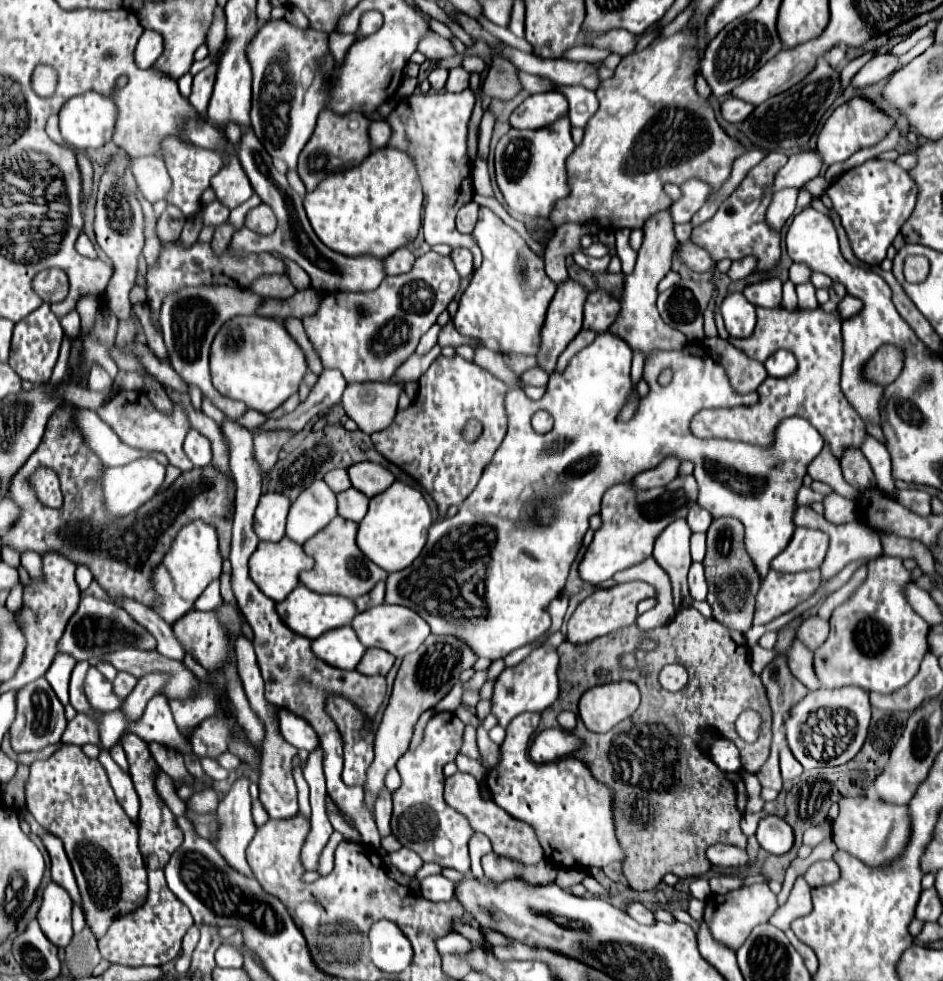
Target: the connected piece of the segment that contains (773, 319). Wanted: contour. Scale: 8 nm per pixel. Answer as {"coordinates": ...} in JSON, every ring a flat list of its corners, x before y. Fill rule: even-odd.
{"coordinates":[[757,307,757,327,747,339,729,339,737,349,741,349,747,357,765,361,779,349,787,349,797,357,797,371,783,379,767,377,759,391,759,403,753,407,733,407,733,409,707,409,695,415,691,429,699,437,725,437,725,439,741,439,747,443,755,443,767,447,773,441,773,431,779,421,785,417,803,417,807,419,831,445,835,457,841,457,847,447,861,447,865,437,865,423,853,407,849,407,841,387,841,349,837,339,829,339,825,345,825,337,833,337,833,317,837,313,825,313,821,307,815,311,787,311,779,309,763,309]]}

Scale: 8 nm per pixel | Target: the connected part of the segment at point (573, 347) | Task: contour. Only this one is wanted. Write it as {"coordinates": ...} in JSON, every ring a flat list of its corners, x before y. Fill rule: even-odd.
{"coordinates":[[587,329,579,331,579,335,577,335,577,337,567,345,567,349,561,353,559,363,557,363,557,371,563,371,563,369,567,367,567,363,569,363,569,359,571,359,575,353,579,353,583,347,587,347,595,337,597,337,595,331,587,331]]}

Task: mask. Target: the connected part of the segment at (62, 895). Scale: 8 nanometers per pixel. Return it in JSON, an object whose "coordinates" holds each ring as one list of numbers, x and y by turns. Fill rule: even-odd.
{"coordinates":[[49,883,43,891,43,903,39,909,39,925,45,937,55,947,67,947,73,937,71,929,71,897,57,883]]}

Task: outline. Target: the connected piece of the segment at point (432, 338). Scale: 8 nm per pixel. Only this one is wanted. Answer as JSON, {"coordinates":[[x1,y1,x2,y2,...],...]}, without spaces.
{"coordinates":[[435,323,428,331,421,337,419,345,417,345,417,353,427,353,429,349,437,344,438,335,441,330,441,326]]}

